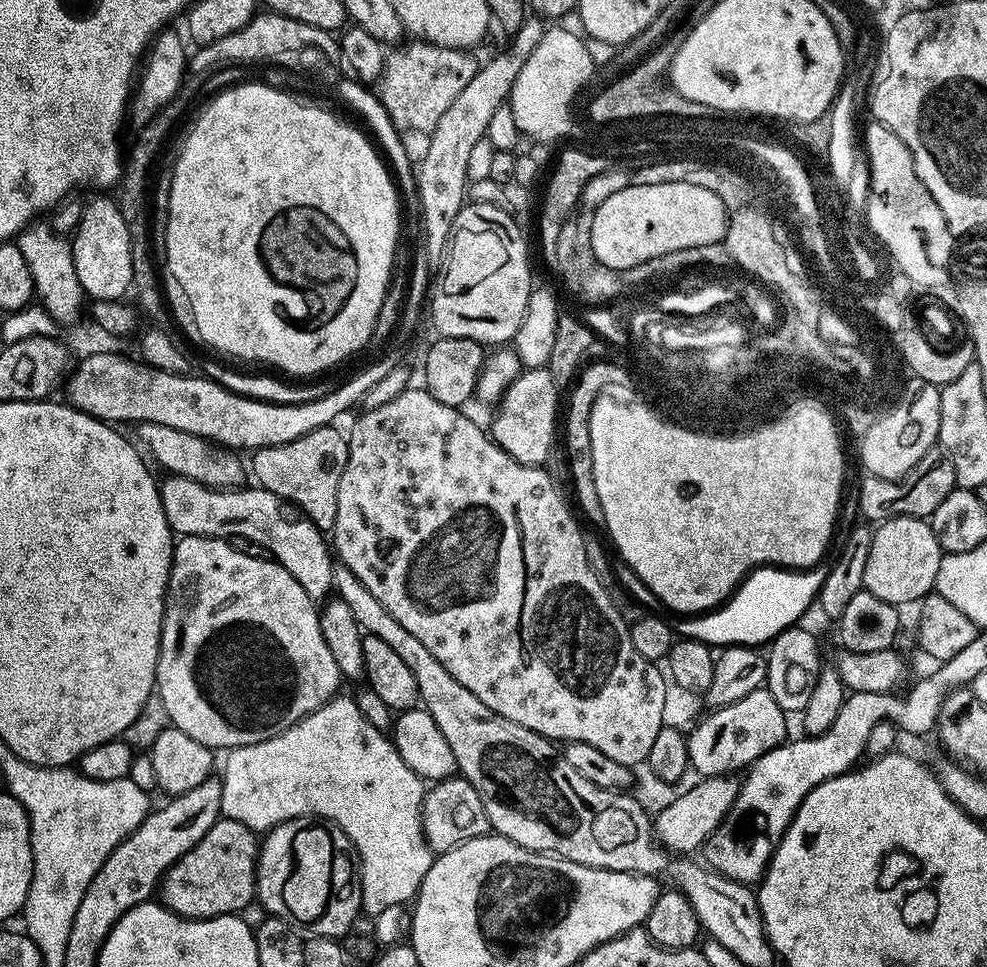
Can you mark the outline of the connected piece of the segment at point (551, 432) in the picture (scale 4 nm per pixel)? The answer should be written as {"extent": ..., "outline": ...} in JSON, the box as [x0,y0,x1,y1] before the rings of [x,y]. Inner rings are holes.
{"extent":[490,367,558,465],"outline":[[[547,367],[543,368],[524,368],[518,378],[514,378],[514,382],[510,382],[510,386],[506,390],[506,394],[495,405],[494,412],[496,417],[492,420],[492,428],[490,427],[490,435],[495,440],[496,445],[502,450],[506,450],[506,454],[510,454],[518,462],[523,464],[543,465],[544,459],[552,452],[552,439],[558,436],[558,416],[556,420],[556,393],[558,387],[554,378],[551,376]]]}

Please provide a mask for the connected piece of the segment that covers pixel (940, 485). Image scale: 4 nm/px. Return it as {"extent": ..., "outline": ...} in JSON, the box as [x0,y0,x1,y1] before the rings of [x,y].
{"extent":[856,447,956,522],"outline":[[[935,447],[922,458],[918,458],[918,466],[914,466],[906,475],[897,480],[865,475],[860,484],[860,493],[856,496],[856,504],[860,512],[868,520],[883,522],[895,516],[919,516],[930,518],[938,506],[942,506],[942,498],[956,489],[954,462],[950,454],[942,447]]]}

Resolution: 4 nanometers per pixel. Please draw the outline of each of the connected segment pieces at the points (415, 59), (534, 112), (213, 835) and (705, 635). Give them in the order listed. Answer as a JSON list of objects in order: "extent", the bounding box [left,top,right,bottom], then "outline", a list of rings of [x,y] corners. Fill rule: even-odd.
[{"extent":[378,40,480,133],"outline":[[[414,40],[385,55],[378,95],[387,113],[402,128],[431,133],[446,109],[458,98],[463,87],[474,78],[480,62],[471,51],[442,47],[428,41]]]},{"extent":[510,26,594,138],"outline":[[[552,26],[545,31],[542,42],[538,42],[538,46],[534,46],[530,58],[526,58],[526,62],[512,87],[510,97],[512,120],[516,123],[517,130],[525,132],[528,136],[564,138],[564,128],[567,127],[566,118],[570,114],[570,105],[572,104],[570,97],[572,97],[574,85],[580,84],[582,78],[591,81],[594,76],[594,64],[592,68],[592,56],[588,53],[587,46],[570,29],[560,27],[564,26]]]},{"extent":[158,818,259,920],"outline":[[[221,818],[193,848],[169,866],[158,885],[159,903],[188,920],[243,913],[243,908],[256,900],[259,854],[257,833],[242,826],[242,822]]]},{"extent":[675,559,832,646],"outline":[[[774,559],[759,561],[757,565],[751,565],[745,572],[741,572],[741,577],[737,577],[736,583],[732,584],[723,595],[712,600],[708,606],[700,607],[696,610],[696,620],[694,624],[679,624],[675,631],[681,637],[693,640],[702,640],[709,646],[760,646],[771,641],[772,637],[778,635],[783,628],[791,628],[797,623],[796,620],[808,607],[813,607],[814,601],[819,597],[820,587],[830,574],[832,568],[820,568],[820,564],[812,564],[809,568],[800,566],[790,566],[790,564],[778,564]]]}]

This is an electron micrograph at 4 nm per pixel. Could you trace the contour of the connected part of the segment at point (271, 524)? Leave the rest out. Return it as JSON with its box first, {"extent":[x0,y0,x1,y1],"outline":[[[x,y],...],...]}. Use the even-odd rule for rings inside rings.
{"extent":[158,474,334,602],"outline":[[[171,474],[163,478],[165,480],[161,479],[158,484],[160,501],[168,525],[177,537],[214,536],[261,544],[271,559],[298,578],[298,586],[302,586],[314,602],[323,602],[333,595],[334,552],[325,533],[307,518],[291,520],[280,509],[282,501],[273,492],[259,486],[211,488],[185,476]]]}

